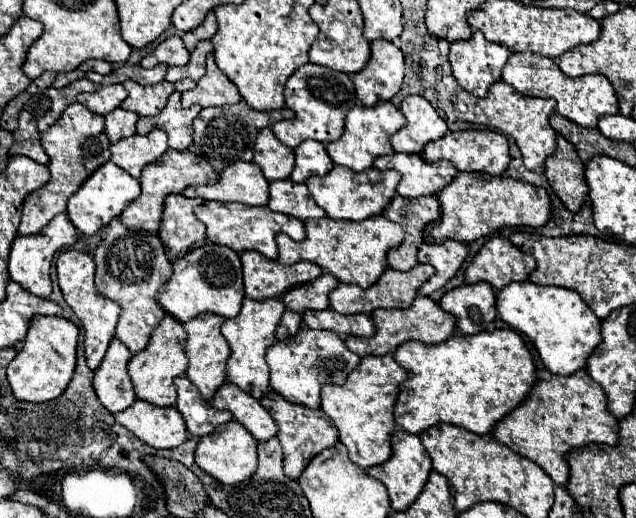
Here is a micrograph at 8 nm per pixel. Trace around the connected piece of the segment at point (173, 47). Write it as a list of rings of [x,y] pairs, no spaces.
[[[171,36],[163,40],[153,52],[149,52],[143,60],[143,68],[153,68],[157,64],[167,64],[167,66],[185,66],[189,62],[189,52],[183,46],[183,40],[179,36]]]

